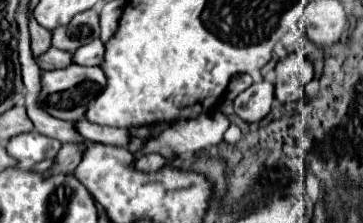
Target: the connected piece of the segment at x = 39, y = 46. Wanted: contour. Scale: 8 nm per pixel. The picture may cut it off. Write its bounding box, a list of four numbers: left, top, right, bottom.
[30,17,50,53]

